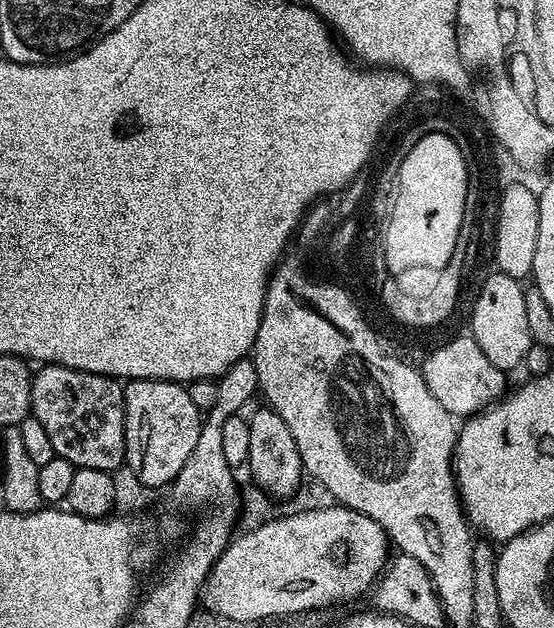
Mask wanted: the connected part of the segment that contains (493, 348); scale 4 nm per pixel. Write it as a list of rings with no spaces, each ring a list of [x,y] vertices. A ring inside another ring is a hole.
[[[493,271],[493,274],[481,285],[477,293],[477,302],[473,305],[473,329],[471,336],[479,343],[483,355],[495,363],[495,367],[512,371],[524,362],[533,340],[531,331],[527,331],[527,311],[523,304],[525,289],[516,277]]]

